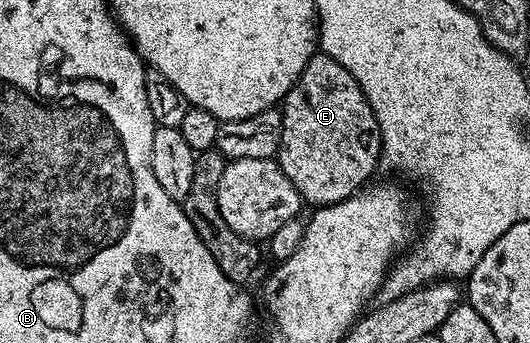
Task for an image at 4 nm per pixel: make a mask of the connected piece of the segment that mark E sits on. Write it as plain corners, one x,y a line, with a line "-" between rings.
314,54
307,68
303,68
299,80
283,99
281,119
283,136
275,160
281,165
287,180
295,184
302,203
309,205
310,202
310,207
330,206
352,198
370,181
368,178
372,176
373,169
381,162
379,124
371,104
367,104
367,96
363,96
363,88
359,88
355,76
351,76
343,64
331,60
326,54

